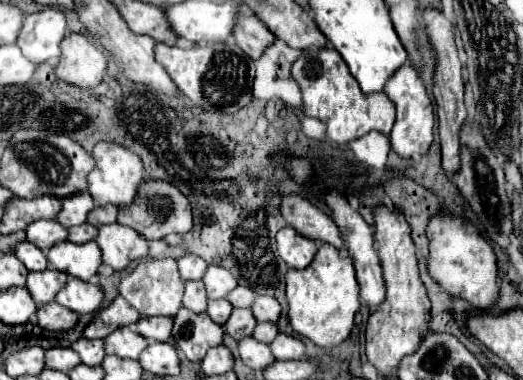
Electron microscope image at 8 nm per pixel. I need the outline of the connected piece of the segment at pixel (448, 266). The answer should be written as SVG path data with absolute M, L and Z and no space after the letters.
M439 213L437 217L431 217L429 227L427 227L427 237L429 237L429 273L435 281L439 281L449 293L461 295L463 299L471 301L479 309L487 309L497 301L497 263L495 263L495 253L493 247L479 235L479 231L471 225L465 223L459 217L443 215Z

